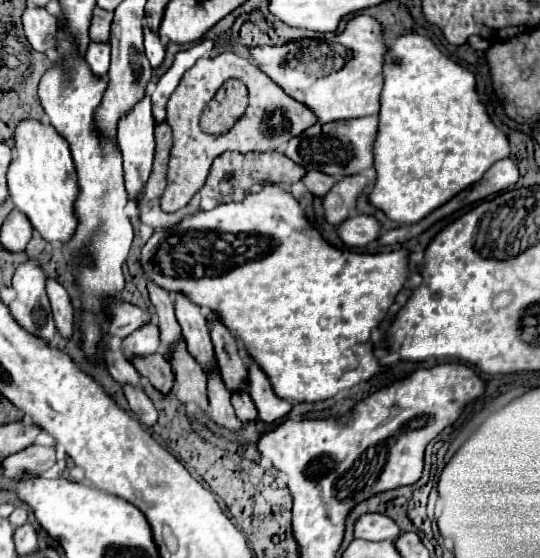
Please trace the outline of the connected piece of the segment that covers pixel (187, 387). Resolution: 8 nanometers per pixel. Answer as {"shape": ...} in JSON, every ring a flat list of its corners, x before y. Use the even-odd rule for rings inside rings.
{"shape":[[183,340,171,346,169,362,173,366,175,384,173,392,183,404,195,404,201,410,207,410,207,376,199,362,187,352]]}

